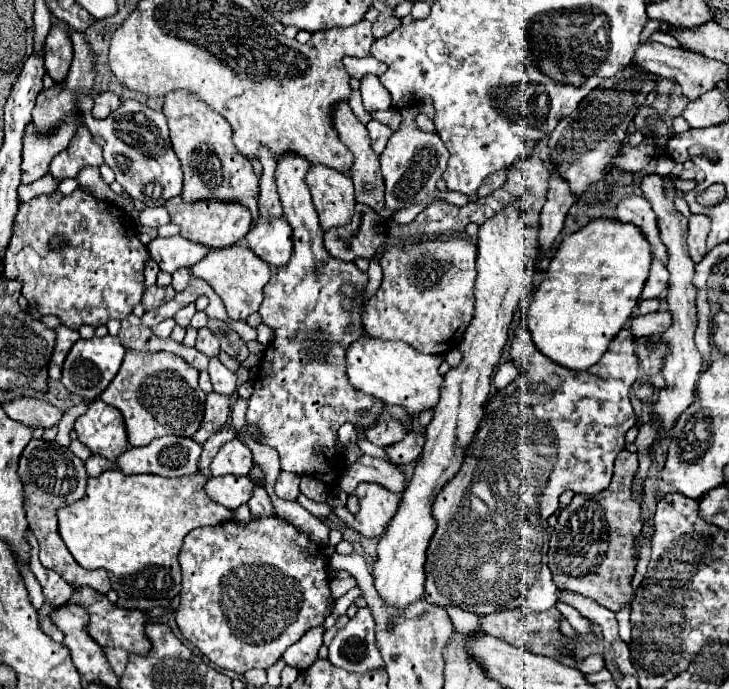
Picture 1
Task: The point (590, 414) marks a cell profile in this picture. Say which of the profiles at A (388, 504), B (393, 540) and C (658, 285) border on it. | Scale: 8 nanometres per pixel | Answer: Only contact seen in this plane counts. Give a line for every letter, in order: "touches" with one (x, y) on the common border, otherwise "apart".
A: apart
B: touches (439, 492)
C: apart

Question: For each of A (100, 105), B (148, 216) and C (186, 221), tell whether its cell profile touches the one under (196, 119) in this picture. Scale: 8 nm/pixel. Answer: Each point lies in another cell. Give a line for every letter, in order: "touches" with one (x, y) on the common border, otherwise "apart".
A: apart
B: apart
C: touches (223, 201)

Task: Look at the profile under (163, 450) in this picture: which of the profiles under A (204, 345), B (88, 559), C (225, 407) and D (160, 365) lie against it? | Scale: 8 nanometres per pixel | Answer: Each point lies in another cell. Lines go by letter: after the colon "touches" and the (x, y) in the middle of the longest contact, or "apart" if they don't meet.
A: apart
B: touches (155, 474)
C: touches (195, 441)
D: touches (160, 437)

